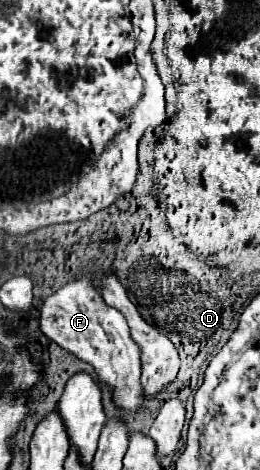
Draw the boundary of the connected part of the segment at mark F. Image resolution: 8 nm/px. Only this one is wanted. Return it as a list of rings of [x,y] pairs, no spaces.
[[[89,273],[73,283],[67,283],[45,299],[41,307],[41,331],[63,349],[91,363],[99,375],[99,381],[115,389],[113,399],[117,405],[135,411],[137,405],[143,403],[143,387],[139,383],[139,347],[129,337],[125,317],[117,309],[105,305],[101,293],[91,285]]]

